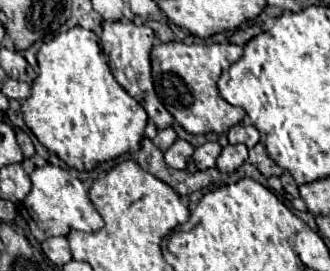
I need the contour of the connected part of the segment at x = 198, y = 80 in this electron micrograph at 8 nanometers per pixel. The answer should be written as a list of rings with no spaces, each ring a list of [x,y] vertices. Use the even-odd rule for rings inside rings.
[[[168,42],[152,48],[152,78],[160,102],[174,116],[174,120],[190,134],[222,134],[242,122],[246,112],[228,104],[218,92],[218,78],[231,63],[243,54],[243,47],[223,42],[215,44],[190,44]],[[227,49],[227,50],[226,50]],[[227,53],[227,54],[226,54]]]

